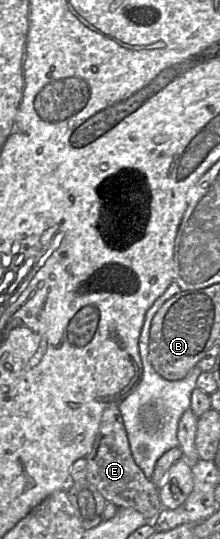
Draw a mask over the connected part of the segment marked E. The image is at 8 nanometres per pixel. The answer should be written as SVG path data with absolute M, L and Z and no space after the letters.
M113 403L104 410L92 449L85 459L86 479L97 488L106 501L115 504L118 508L135 509L148 522L152 522L157 517L163 508L159 488L144 475L133 459L118 404Z

